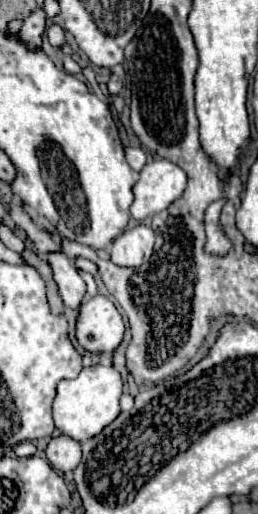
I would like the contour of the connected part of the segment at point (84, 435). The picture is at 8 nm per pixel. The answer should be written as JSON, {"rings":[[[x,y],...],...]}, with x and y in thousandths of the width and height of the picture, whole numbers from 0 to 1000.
{"rings":[[[326,714],[295,737],[225,745],[209,776],[209,823],[240,846],[264,846],[271,854],[326,862],[349,850],[372,850],[411,827],[426,827],[465,807],[465,772],[473,733],[442,714]]]}

